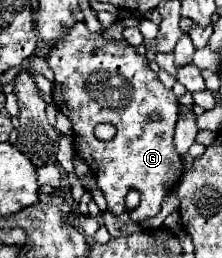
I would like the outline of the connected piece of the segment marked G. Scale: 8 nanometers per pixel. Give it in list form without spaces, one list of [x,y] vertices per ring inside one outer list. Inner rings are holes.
[[[77,22],[71,32],[65,32],[61,40],[49,50],[47,64],[55,74],[55,88],[53,88],[53,102],[63,112],[71,126],[73,126],[73,138],[75,138],[75,152],[79,158],[85,160],[85,164],[93,170],[99,188],[103,190],[107,198],[107,210],[113,214],[125,212],[125,196],[129,190],[141,192],[141,204],[129,212],[129,216],[139,222],[145,218],[151,218],[159,214],[163,198],[179,184],[183,176],[183,160],[175,152],[173,146],[173,130],[179,116],[179,102],[173,94],[173,90],[167,90],[159,80],[157,74],[147,66],[147,58],[139,56],[135,46],[121,40],[109,40],[99,34],[91,34],[85,26],[85,22]],[[159,112],[161,120],[151,122],[147,116]],[[99,122],[111,122],[117,126],[117,134],[109,142],[101,142],[93,136],[93,128]]]

